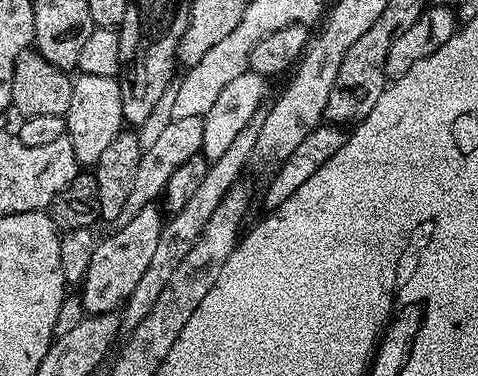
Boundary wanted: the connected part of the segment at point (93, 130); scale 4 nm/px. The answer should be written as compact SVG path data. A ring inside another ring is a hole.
M84 76L73 77L74 89L72 102L66 111L66 135L72 142L79 165L94 166L112 140L123 131L122 118L122 86L112 76Z

